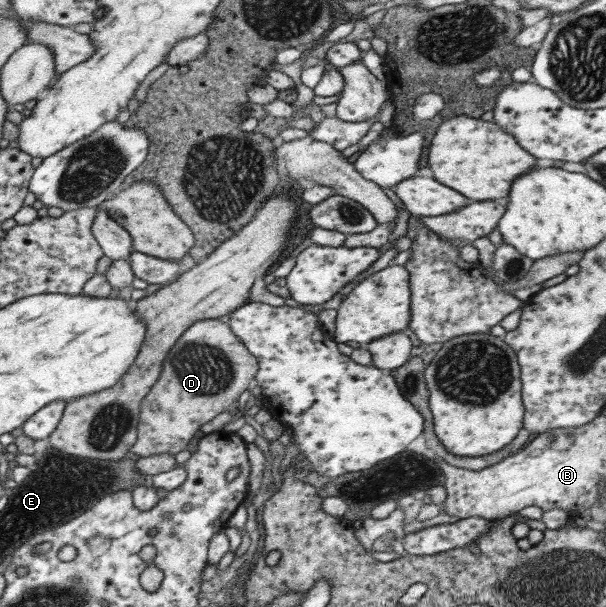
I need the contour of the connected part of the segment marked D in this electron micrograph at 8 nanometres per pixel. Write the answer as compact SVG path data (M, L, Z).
M217 319L201 320L191 324L169 349L159 380L152 384L148 394L141 399L136 426L137 438L129 451L139 457L159 453L175 455L181 452L201 424L209 422L211 418L225 411L229 405L236 404L239 394L253 384L258 368L256 358L245 349L241 340L237 340L237 336L233 335L227 324Z

